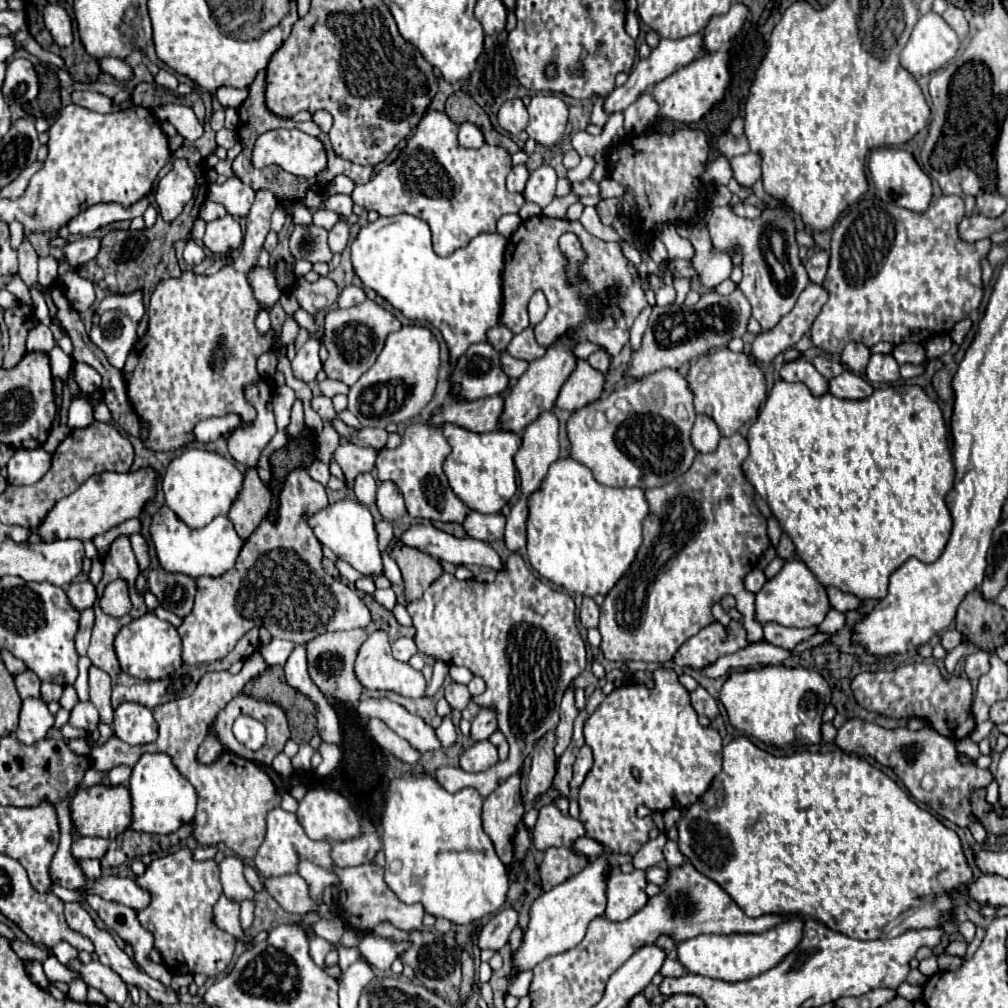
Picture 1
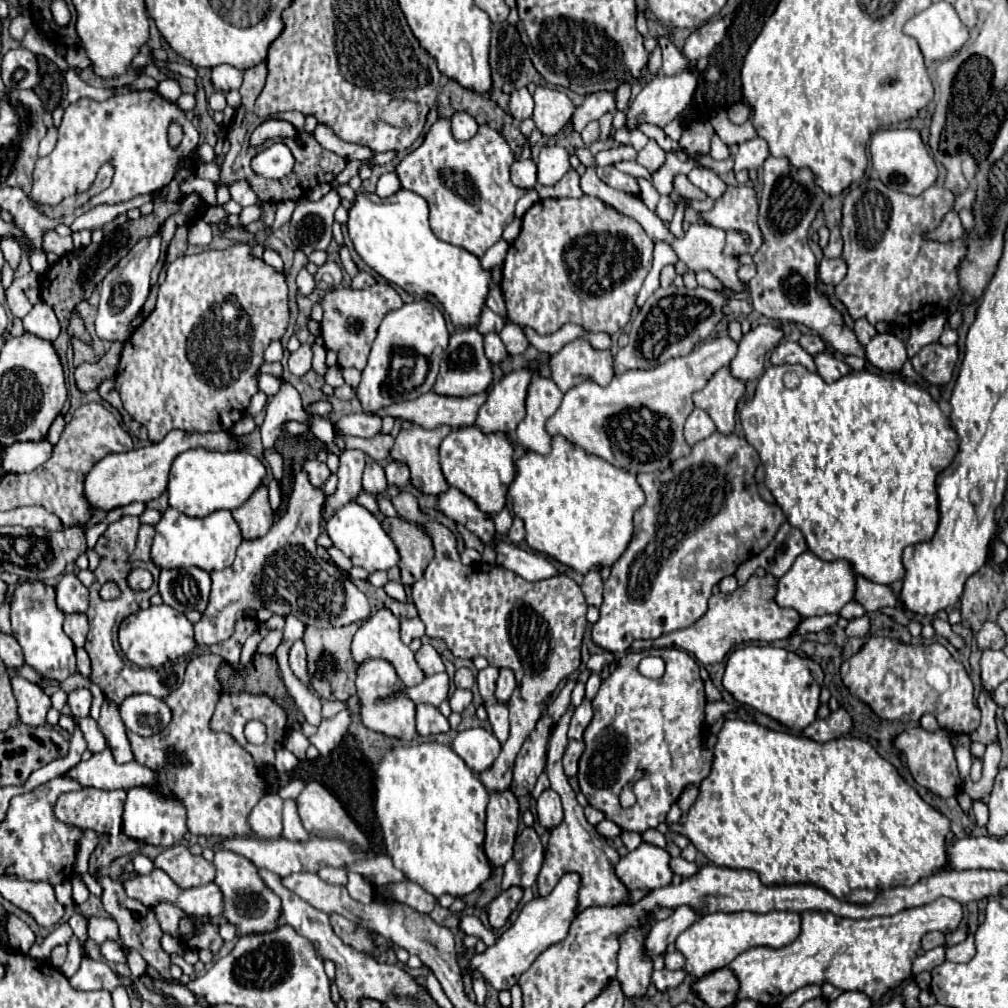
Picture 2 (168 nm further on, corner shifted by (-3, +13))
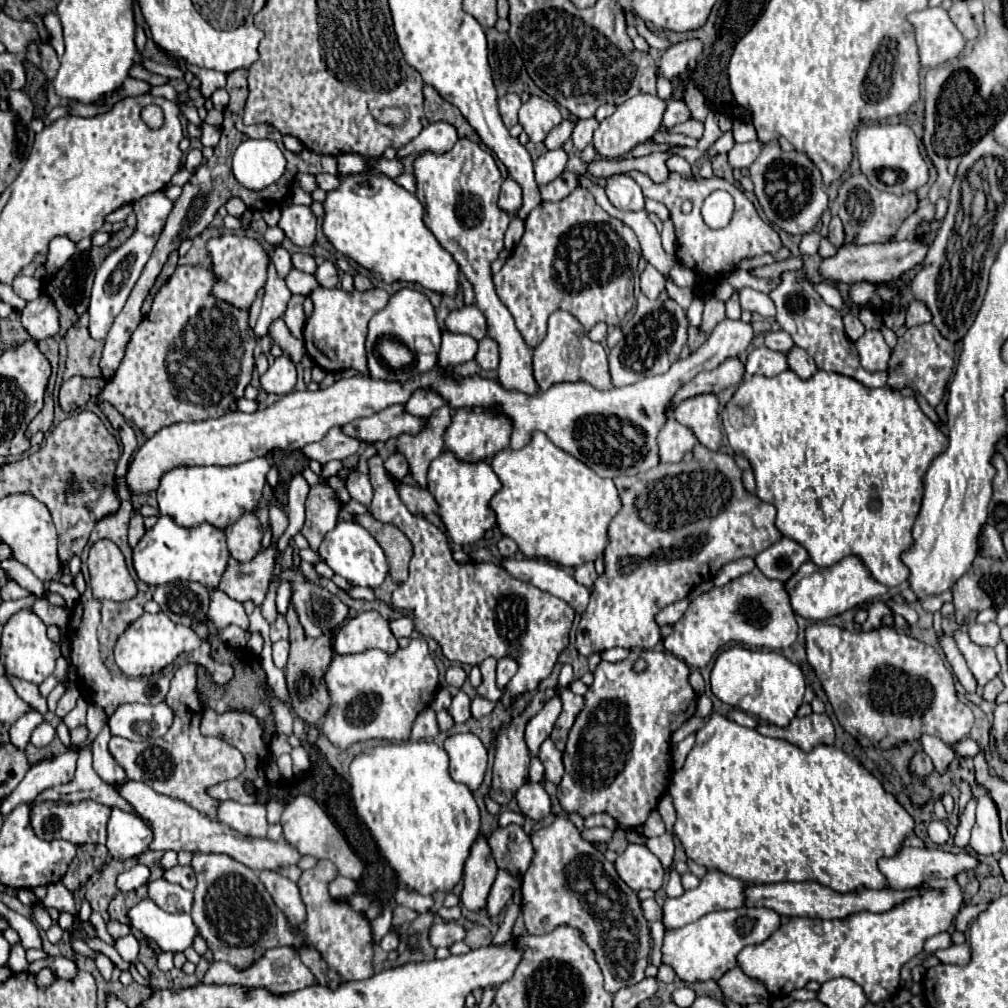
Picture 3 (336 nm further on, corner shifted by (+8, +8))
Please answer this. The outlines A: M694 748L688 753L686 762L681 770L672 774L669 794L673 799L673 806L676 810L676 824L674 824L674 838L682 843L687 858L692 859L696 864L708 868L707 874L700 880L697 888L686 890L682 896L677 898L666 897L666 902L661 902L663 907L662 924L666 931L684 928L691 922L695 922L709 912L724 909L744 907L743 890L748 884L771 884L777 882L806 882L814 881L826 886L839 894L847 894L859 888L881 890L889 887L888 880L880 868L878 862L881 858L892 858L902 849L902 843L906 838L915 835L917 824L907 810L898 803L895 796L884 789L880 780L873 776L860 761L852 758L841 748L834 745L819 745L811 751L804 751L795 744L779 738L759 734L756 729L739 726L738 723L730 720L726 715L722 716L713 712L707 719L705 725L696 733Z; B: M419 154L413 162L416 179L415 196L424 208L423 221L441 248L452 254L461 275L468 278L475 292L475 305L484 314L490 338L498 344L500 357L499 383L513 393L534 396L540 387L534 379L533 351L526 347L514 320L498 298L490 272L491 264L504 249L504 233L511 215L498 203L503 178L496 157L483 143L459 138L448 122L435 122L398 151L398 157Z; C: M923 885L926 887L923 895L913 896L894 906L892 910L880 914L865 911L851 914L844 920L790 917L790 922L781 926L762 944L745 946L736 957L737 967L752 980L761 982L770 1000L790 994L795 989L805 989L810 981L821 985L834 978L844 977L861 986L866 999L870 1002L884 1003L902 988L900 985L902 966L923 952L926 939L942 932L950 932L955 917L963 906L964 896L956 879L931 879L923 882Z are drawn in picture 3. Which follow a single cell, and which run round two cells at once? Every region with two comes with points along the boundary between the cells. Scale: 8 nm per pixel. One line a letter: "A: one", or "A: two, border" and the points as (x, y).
A: two, border (708, 871), (710, 869), (717, 869), (742, 879), (747, 884)
B: two, border (459, 138), (446, 151), (437, 153), (426, 149), (419, 154)
C: one

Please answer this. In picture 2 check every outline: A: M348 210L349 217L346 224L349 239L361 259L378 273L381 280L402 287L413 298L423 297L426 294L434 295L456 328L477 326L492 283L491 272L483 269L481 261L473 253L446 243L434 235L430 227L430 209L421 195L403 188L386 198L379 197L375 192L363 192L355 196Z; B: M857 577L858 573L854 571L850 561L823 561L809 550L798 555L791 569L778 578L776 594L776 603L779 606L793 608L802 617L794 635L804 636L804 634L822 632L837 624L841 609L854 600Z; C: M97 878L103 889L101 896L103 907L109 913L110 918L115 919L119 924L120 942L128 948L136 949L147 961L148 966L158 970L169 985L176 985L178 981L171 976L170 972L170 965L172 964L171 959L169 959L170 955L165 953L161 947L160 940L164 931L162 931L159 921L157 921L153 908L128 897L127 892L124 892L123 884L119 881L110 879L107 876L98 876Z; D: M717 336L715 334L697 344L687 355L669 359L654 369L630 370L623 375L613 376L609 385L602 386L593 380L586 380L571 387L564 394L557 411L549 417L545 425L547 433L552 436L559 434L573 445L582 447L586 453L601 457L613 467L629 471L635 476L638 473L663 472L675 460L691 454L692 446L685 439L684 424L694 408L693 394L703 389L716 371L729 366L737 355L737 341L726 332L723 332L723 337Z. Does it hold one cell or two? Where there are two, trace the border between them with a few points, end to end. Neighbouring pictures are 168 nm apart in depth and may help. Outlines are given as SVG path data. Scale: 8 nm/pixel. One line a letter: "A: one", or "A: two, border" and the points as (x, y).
A: one
B: two, border (837, 614), (826, 613), (802, 619)
C: one
D: one

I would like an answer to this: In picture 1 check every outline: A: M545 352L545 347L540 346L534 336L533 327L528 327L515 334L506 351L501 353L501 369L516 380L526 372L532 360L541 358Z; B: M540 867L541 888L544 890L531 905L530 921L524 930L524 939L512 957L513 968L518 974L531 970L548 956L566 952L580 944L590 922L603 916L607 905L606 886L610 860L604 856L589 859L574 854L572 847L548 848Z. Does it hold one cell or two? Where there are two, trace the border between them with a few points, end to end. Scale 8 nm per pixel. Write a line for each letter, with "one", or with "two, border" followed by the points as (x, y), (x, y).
A: two, border (504, 351), (507, 351), (514, 357), (524, 359), (528, 363)
B: two, border (589, 859), (575, 874), (544, 891)

